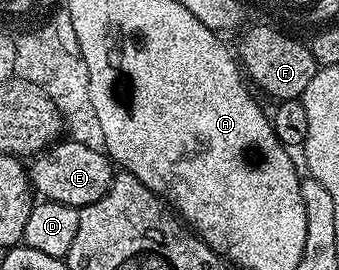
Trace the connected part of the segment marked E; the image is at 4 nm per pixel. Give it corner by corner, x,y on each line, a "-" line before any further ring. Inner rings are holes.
72,140
57,142
36,155
32,162
29,166
32,189
46,201
69,204
78,210
96,203
111,187
115,175
114,165
106,153

